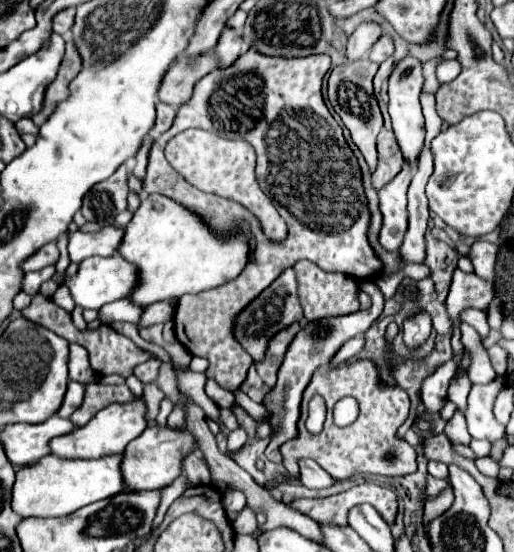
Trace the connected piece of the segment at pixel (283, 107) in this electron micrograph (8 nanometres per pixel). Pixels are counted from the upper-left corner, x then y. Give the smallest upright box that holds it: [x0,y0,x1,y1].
[143,48,381,390]

